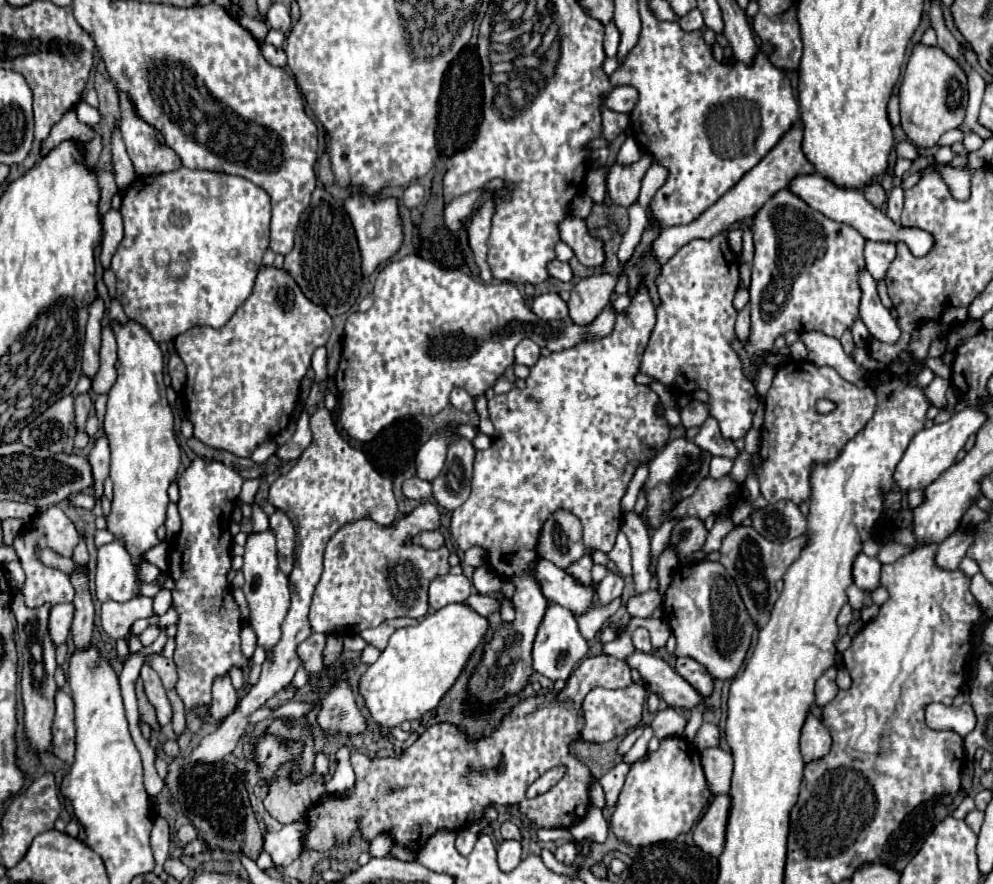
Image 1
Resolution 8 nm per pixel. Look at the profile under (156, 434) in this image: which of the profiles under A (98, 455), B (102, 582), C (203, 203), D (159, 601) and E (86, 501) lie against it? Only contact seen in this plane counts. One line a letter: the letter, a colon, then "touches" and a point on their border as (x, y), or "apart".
A: touches (109, 452)
B: touches (127, 551)
C: touches (146, 328)
D: apart
E: apart

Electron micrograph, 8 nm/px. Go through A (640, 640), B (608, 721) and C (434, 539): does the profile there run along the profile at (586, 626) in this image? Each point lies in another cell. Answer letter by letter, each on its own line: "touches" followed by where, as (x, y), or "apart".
A: apart
B: apart
C: apart

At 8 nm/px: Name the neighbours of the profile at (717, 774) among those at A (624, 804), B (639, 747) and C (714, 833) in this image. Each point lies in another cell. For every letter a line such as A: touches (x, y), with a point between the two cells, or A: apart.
A: touches (705, 777)
B: apart
C: touches (720, 794)

